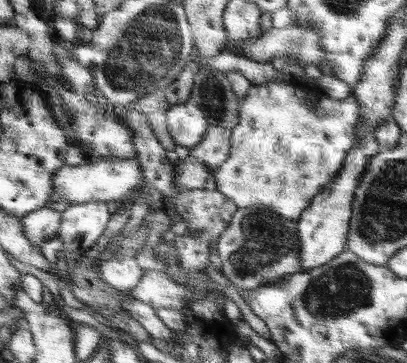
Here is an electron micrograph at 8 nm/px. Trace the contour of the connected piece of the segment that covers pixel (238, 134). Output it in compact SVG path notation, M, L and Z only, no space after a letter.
M291 82L251 85L247 90L247 96L241 100L238 125L230 132L228 158L218 167L218 170L214 172L214 176L212 178L213 187L224 194L224 196L230 198L237 207L262 207L273 209L284 218L297 221L302 212L304 212L304 209L308 208L308 205L312 202L313 197L325 187L327 182L334 180L336 178L336 174L339 174L339 172L343 169L343 162L345 161L347 154L353 149L353 146L357 144L356 125L358 125L358 121L360 121L360 117L362 117L362 114L360 114L361 106L352 92L347 98L342 100L334 100L327 97L326 94L318 97L316 96L316 93L312 94L311 92L305 92L301 87L296 87L296 85L291 84Z

